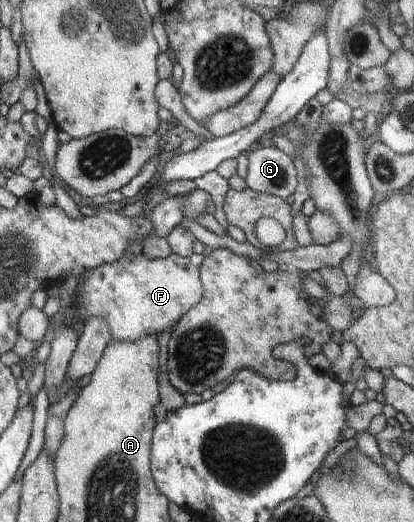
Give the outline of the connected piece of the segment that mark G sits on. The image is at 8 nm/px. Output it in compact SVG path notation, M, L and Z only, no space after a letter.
M273 146L251 148L244 152L248 160L245 184L258 193L287 198L297 188L297 173L290 156Z

